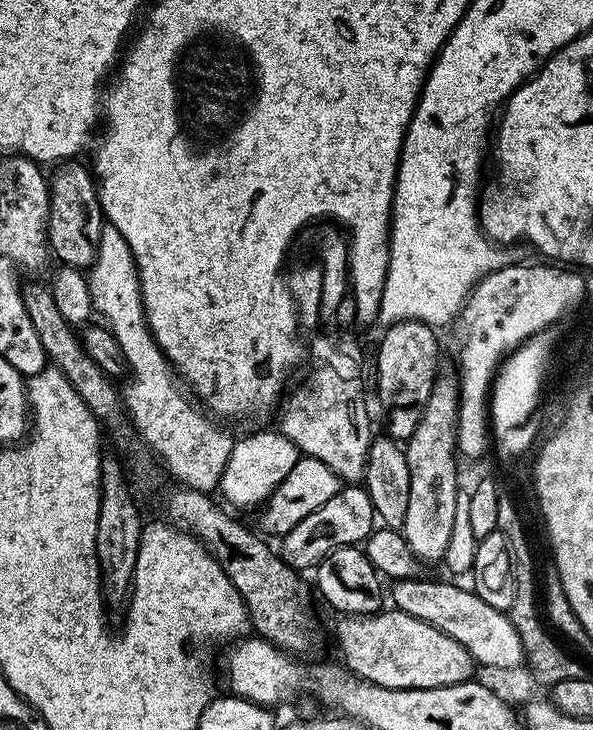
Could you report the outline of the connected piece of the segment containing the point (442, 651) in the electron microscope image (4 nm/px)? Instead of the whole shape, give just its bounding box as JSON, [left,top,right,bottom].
[337,610,473,689]

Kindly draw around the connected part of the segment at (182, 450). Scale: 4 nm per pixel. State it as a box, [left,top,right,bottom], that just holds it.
[86,223,235,494]

